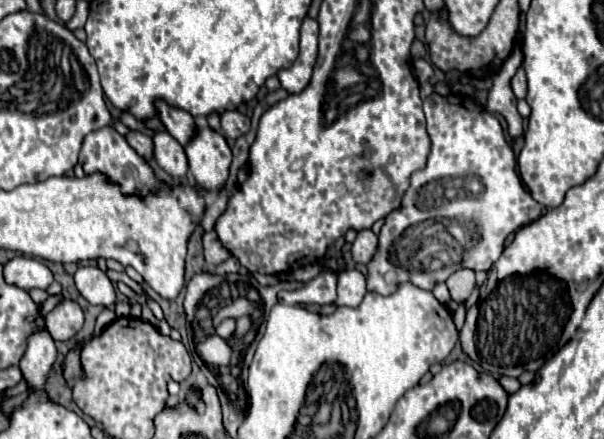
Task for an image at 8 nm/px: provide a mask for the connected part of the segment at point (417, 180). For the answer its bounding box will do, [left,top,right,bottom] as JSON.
[367,94,541,294]

